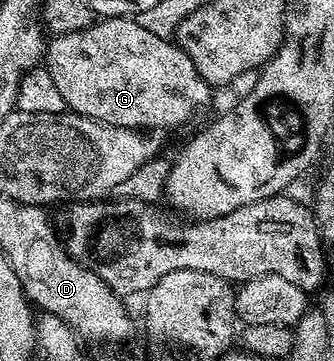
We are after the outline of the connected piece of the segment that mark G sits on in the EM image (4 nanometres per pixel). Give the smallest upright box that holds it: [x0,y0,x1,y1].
[44,16,211,130]

